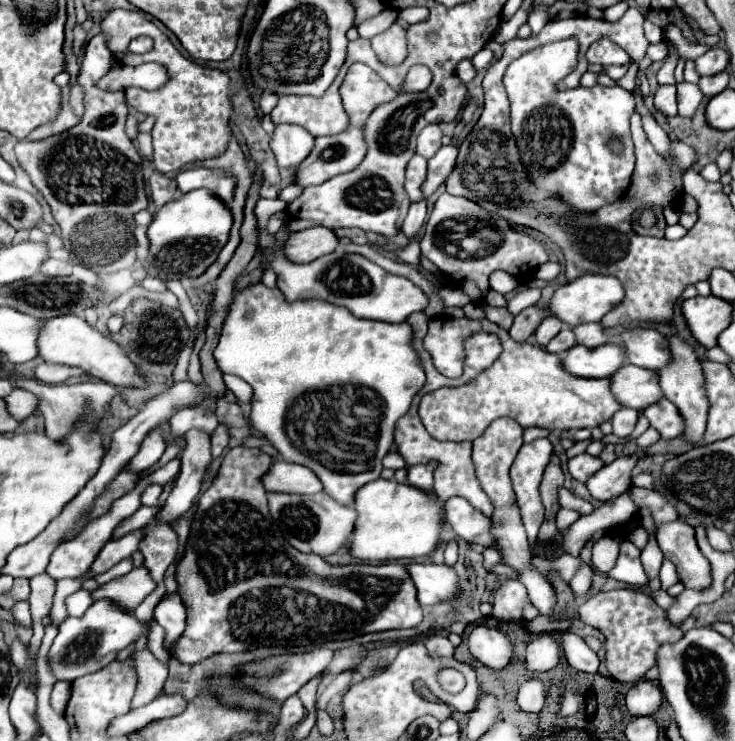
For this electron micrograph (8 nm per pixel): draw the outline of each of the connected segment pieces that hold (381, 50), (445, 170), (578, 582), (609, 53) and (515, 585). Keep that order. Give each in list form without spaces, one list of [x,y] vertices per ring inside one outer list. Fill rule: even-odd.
[[[394,22],[386,32],[372,38],[372,48],[384,64],[400,64],[406,58],[406,28]]]
[[[442,146],[432,160],[428,160],[428,174],[422,186],[422,194],[428,198],[430,194],[434,194],[438,190],[438,186],[448,178],[448,174],[452,172],[454,164],[456,164],[456,156],[458,156],[458,148],[456,146]]]
[[[582,563],[581,568],[570,582],[570,587],[576,596],[585,595],[592,586],[593,569],[586,563]]]
[[[600,38],[598,42],[594,42],[588,52],[586,52],[586,60],[590,64],[600,64],[600,66],[608,66],[608,64],[628,64],[630,56],[616,46],[612,40],[608,38]]]
[[[510,578],[494,594],[492,616],[498,620],[520,620],[526,604],[528,604],[526,586],[518,578]]]

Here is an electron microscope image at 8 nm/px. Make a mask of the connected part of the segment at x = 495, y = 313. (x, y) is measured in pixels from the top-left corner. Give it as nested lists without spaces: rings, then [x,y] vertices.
[[[486,308],[486,318],[490,320],[490,322],[494,322],[494,324],[498,324],[500,328],[504,328],[504,330],[510,330],[510,326],[512,326],[512,314],[506,310],[506,308]]]

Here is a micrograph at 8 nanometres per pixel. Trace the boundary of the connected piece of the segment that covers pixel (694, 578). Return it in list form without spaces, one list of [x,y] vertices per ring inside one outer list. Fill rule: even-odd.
[[[684,520],[664,522],[656,528],[656,540],[662,554],[674,562],[680,582],[686,588],[704,590],[710,586],[710,564],[698,550],[692,526]]]

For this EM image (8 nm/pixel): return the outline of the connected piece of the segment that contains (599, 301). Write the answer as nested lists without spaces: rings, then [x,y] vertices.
[[[584,274],[570,284],[560,286],[550,302],[550,310],[556,318],[560,318],[568,326],[586,324],[586,322],[600,322],[616,304],[624,300],[624,286],[616,276],[602,276],[602,274]]]

